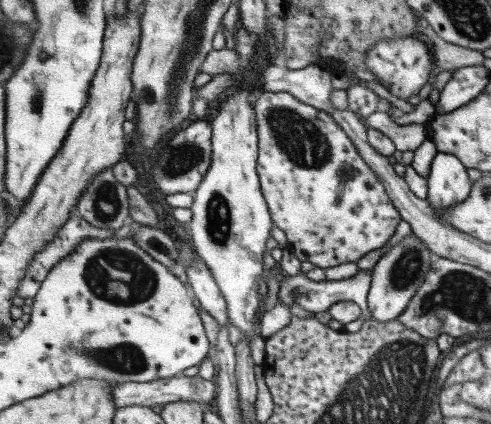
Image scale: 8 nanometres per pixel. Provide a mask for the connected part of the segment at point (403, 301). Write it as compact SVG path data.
M414 232L404 237L404 240L394 245L392 249L388 249L376 263L372 274L369 308L375 320L389 323L397 321L426 283L427 277L433 270L433 263L431 248Z

